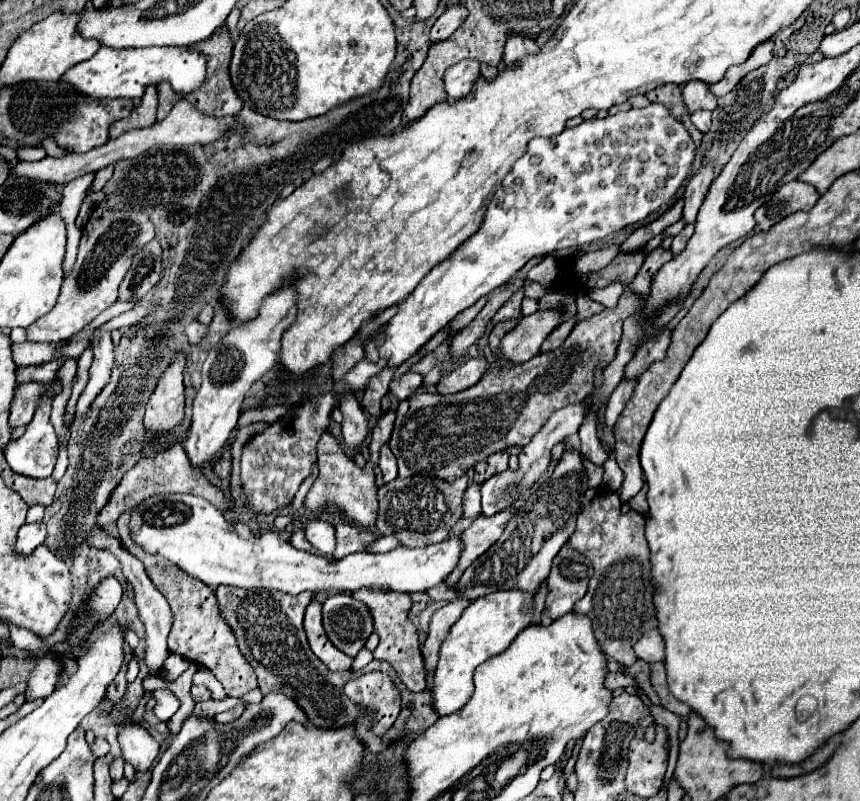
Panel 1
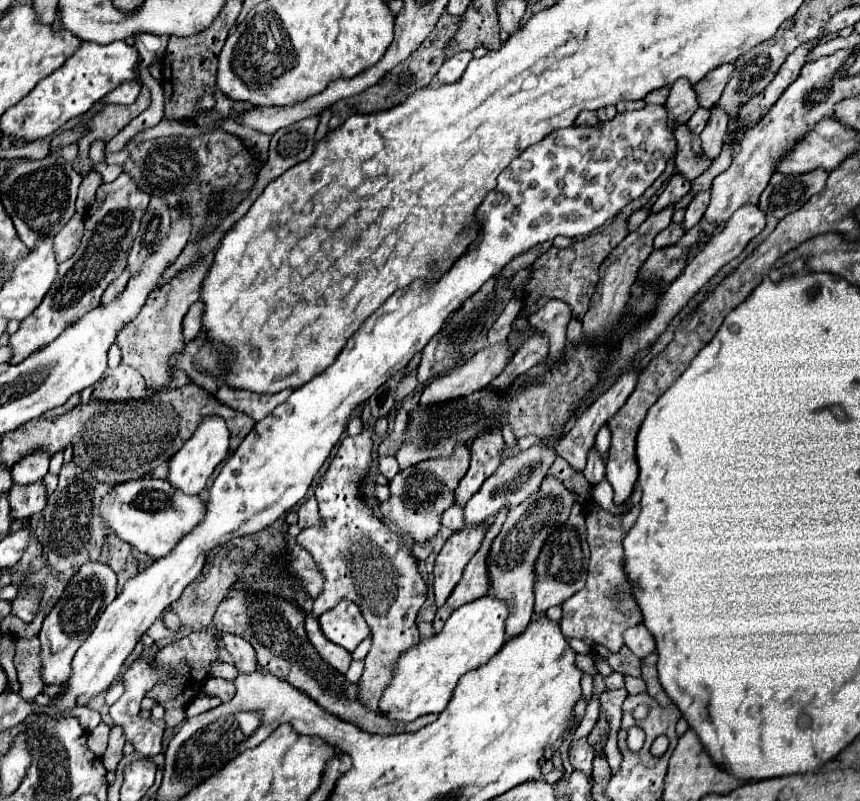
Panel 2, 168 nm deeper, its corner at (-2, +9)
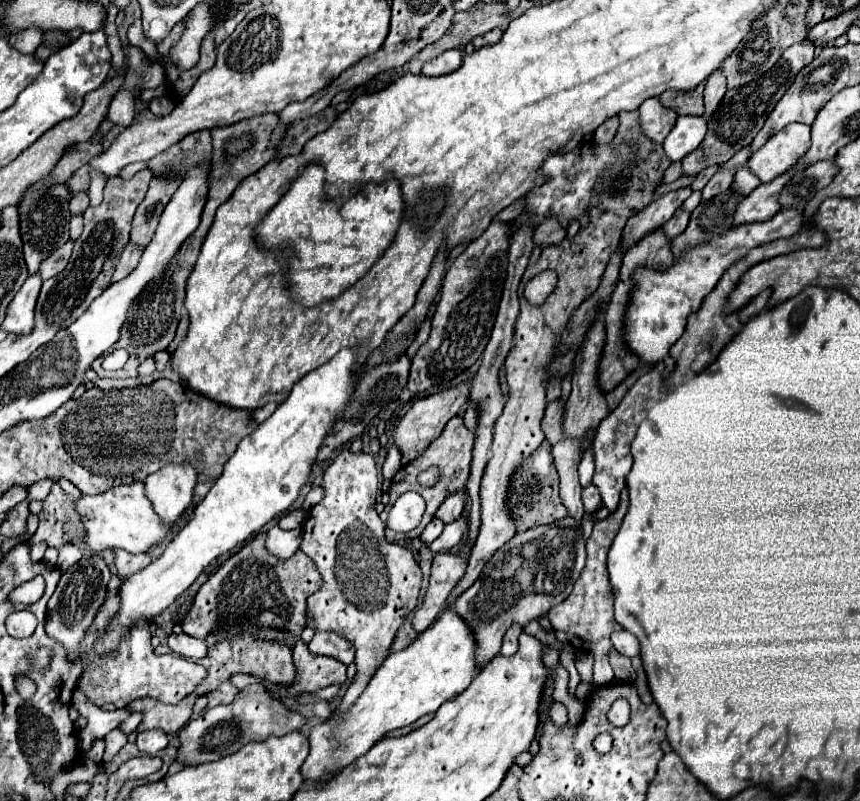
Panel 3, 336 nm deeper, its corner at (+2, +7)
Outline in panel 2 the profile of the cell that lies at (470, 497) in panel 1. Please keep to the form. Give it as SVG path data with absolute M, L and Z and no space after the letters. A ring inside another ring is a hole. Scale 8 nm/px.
M452 505L450 509L446 509L446 513L442 515L442 525L458 531L464 525L464 505Z

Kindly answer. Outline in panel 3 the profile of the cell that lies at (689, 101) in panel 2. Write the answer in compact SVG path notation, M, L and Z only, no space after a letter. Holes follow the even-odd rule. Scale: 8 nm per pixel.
M646 99L640 107L640 131L654 143L662 143L676 123L674 111L666 111L658 99Z

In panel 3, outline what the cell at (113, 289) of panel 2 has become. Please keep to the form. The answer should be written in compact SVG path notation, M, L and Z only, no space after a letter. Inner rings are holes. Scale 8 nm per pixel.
M128 243L126 249L122 251L122 255L120 255L120 261L118 261L118 265L116 265L116 271L114 271L112 283L124 279L126 275L130 275L130 273L136 269L136 265L138 265L142 253L144 253L144 247L134 245L134 243Z

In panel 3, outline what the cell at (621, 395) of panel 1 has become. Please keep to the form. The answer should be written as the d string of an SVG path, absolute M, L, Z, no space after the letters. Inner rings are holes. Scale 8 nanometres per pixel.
M588 449L580 461L580 467L578 467L578 477L580 477L582 489L592 483L592 473L594 473L594 461L592 461L592 451Z

